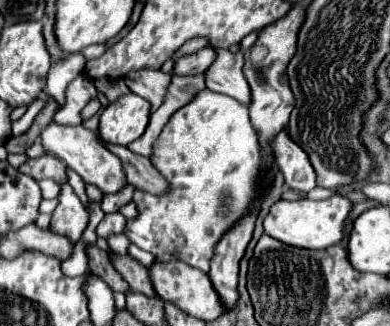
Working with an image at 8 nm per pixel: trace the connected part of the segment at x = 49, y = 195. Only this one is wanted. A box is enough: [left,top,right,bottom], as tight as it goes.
[40,179,58,199]

